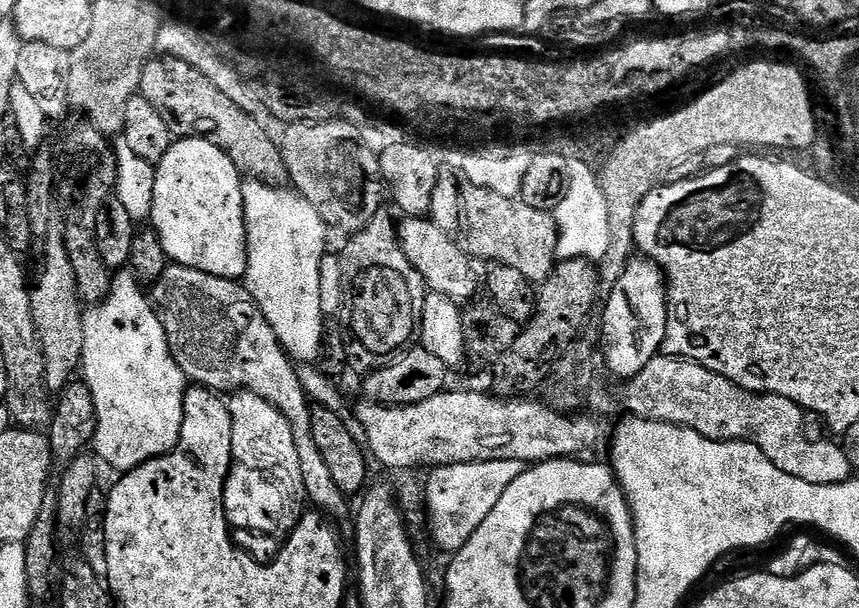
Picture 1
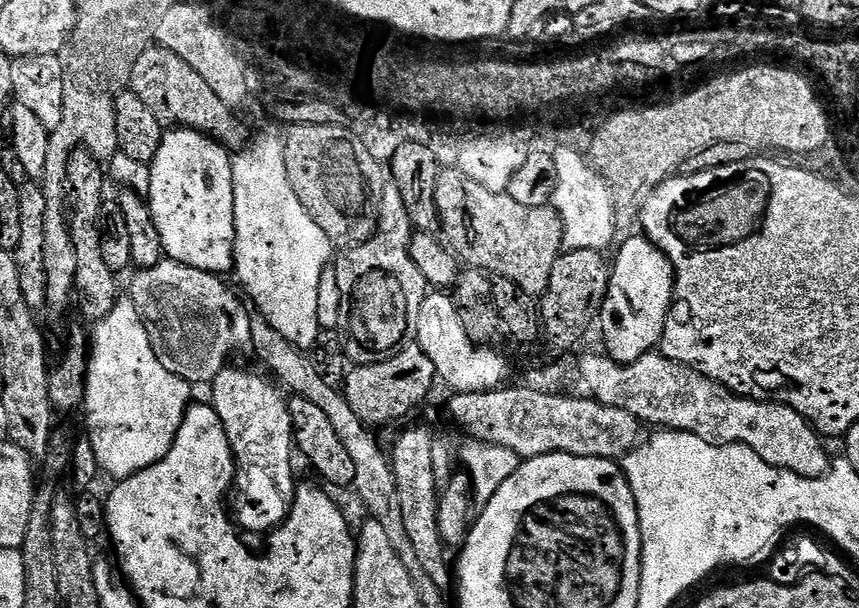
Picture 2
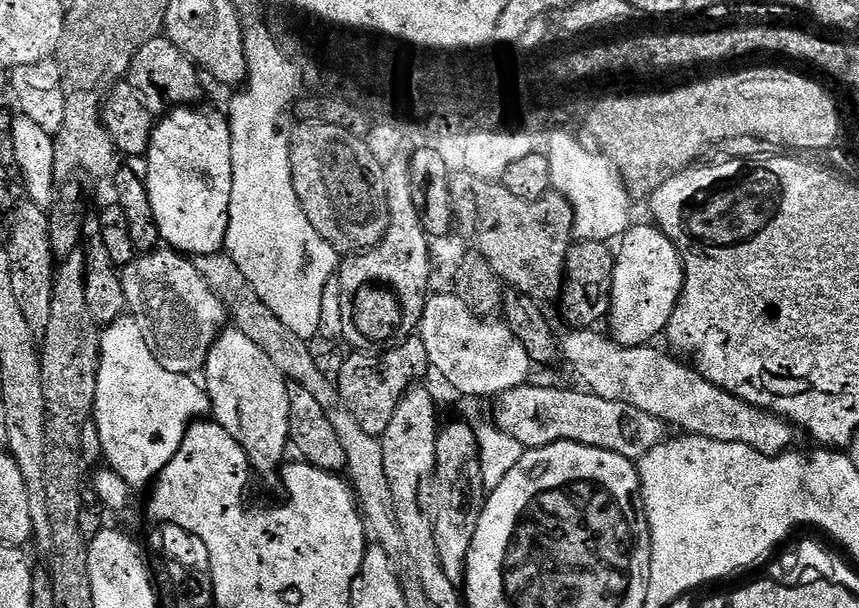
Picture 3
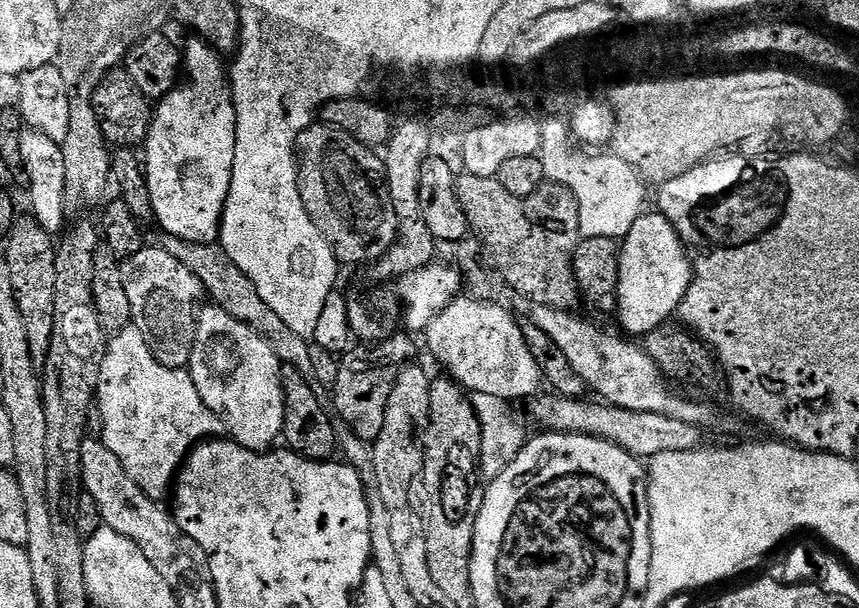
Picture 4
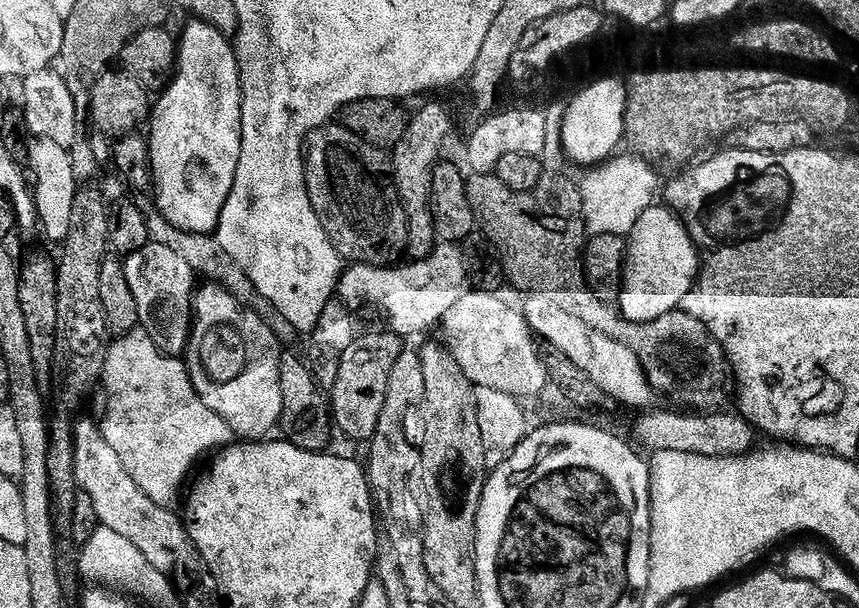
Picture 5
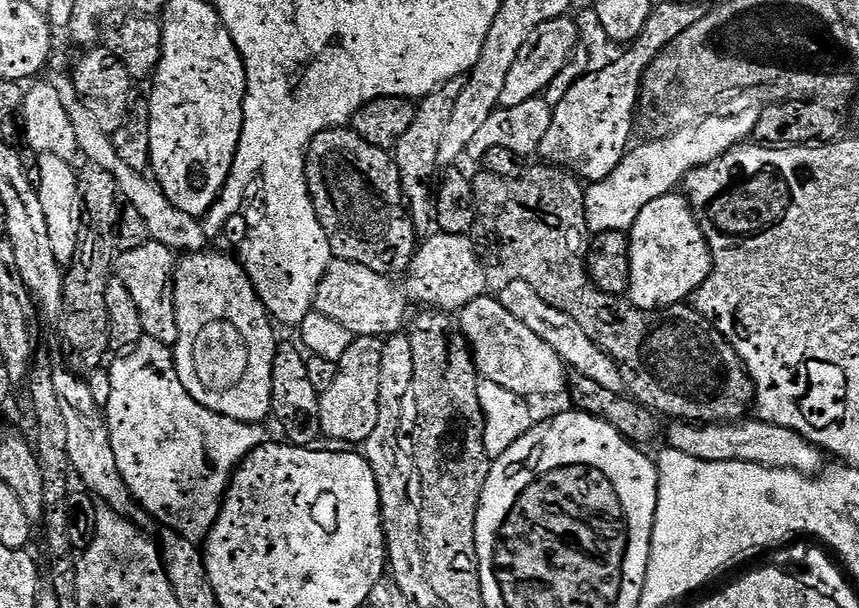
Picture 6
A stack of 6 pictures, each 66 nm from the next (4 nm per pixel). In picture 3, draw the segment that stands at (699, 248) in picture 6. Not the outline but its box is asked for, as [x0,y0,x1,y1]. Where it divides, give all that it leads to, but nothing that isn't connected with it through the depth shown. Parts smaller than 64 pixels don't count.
[606,223,684,348]

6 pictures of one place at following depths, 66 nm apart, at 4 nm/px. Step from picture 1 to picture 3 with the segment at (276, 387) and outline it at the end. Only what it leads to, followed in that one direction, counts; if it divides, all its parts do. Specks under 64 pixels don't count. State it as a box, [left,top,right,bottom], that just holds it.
[120,250,230,376]

